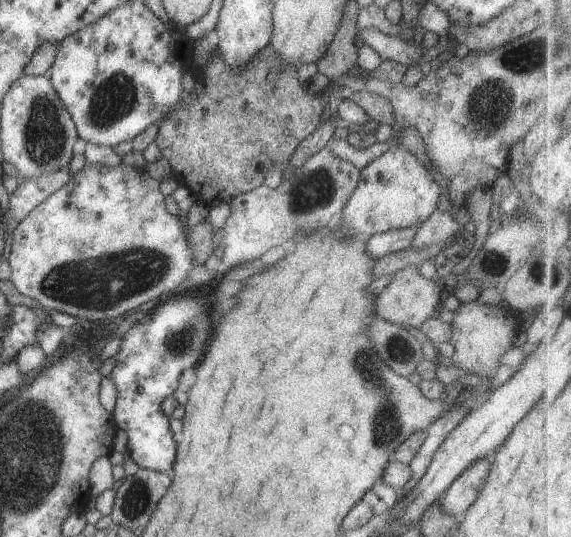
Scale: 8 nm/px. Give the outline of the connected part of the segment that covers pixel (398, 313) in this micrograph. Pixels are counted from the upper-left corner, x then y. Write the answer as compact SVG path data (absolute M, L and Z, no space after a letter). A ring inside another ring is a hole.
M406 267L395 272L393 281L375 298L375 312L381 319L400 327L419 328L430 317L439 316L443 288L437 278L426 279L417 268Z

